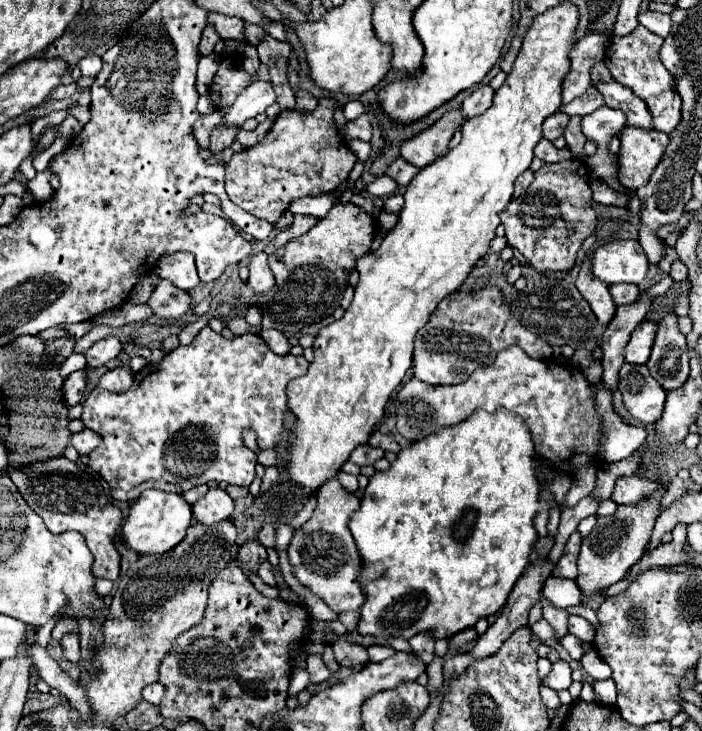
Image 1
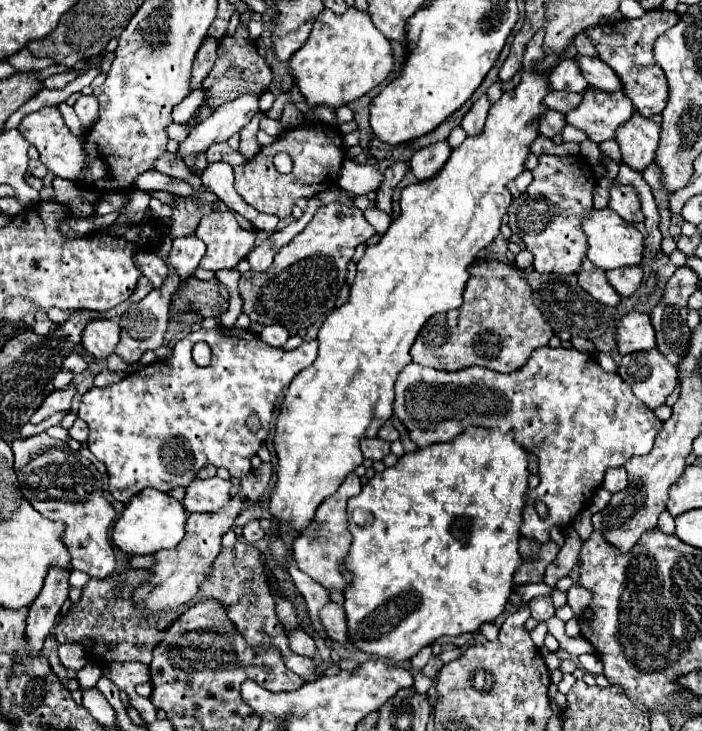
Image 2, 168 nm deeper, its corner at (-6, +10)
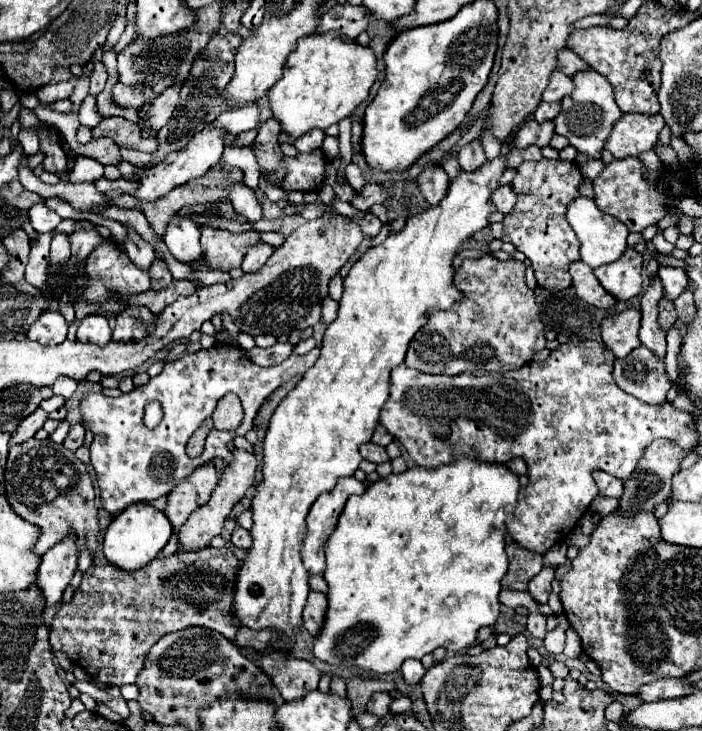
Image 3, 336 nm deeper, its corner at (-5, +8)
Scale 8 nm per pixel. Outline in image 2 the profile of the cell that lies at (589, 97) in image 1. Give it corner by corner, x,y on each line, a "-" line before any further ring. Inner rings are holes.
551,90
551,92
543,98
543,104
545,104
549,110
557,110
557,112
567,114
567,112
573,110
575,106
579,106
581,98
583,98
583,92
575,94
575,92
555,92
555,90

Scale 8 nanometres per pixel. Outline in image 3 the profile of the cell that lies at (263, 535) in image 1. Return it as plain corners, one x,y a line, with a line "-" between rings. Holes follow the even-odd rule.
236,528
236,530
232,532
232,544
238,546
238,548
250,548
250,544
252,544
250,532
244,530
244,528

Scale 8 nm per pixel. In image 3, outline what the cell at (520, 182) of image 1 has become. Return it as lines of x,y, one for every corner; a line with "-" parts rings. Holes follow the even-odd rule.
510,184
496,188
496,190
492,192
492,202
498,204
498,210
500,210
500,212
508,214
508,212
514,208
514,204
516,204
516,194
514,194
514,190
510,188

